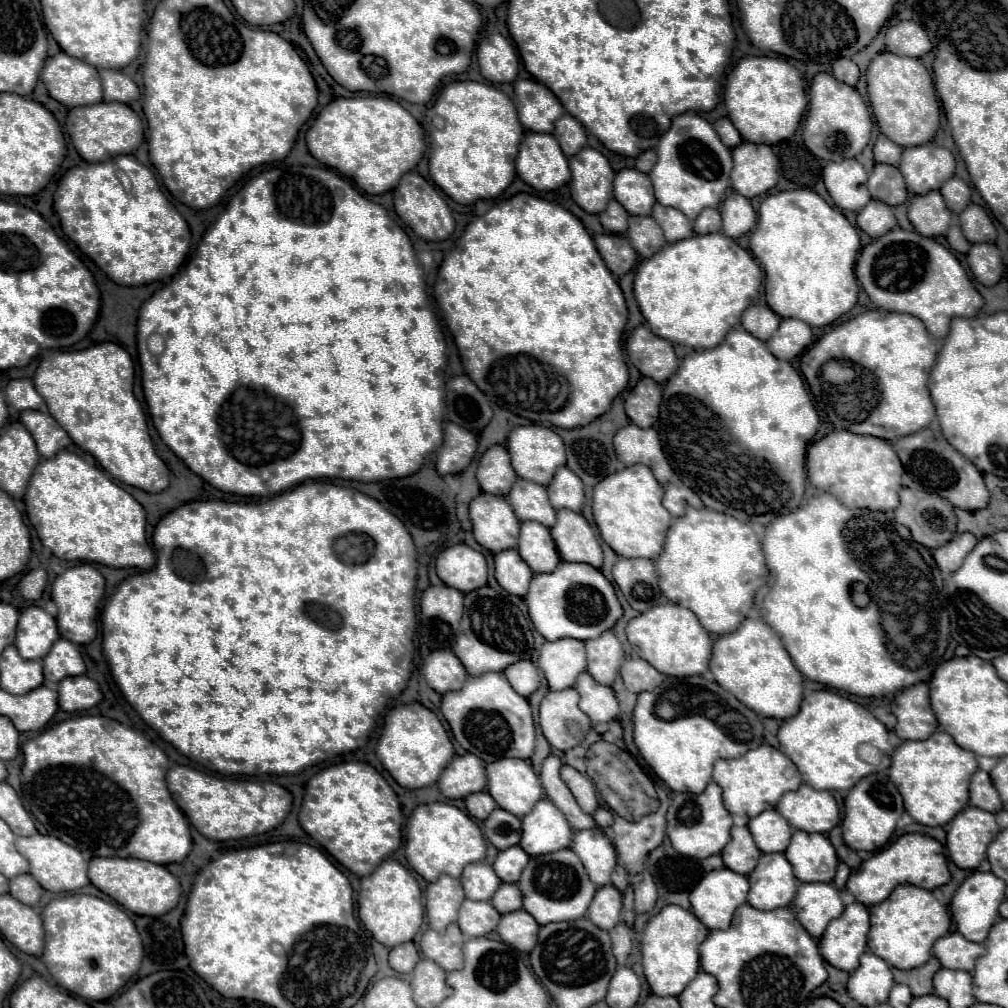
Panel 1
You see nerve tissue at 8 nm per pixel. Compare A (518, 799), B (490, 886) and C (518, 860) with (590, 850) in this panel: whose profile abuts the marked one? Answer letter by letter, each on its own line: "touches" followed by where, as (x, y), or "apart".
A: apart
B: apart
C: apart

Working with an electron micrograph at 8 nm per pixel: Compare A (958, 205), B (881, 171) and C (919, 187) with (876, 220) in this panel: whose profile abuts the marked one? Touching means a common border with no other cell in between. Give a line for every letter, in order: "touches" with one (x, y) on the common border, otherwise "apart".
A: apart
B: touches (882, 201)
C: apart

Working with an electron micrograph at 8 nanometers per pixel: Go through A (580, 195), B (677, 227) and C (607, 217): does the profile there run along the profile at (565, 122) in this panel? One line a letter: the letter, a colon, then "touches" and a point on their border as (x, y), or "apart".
A: touches (578, 151)
B: apart
C: apart

